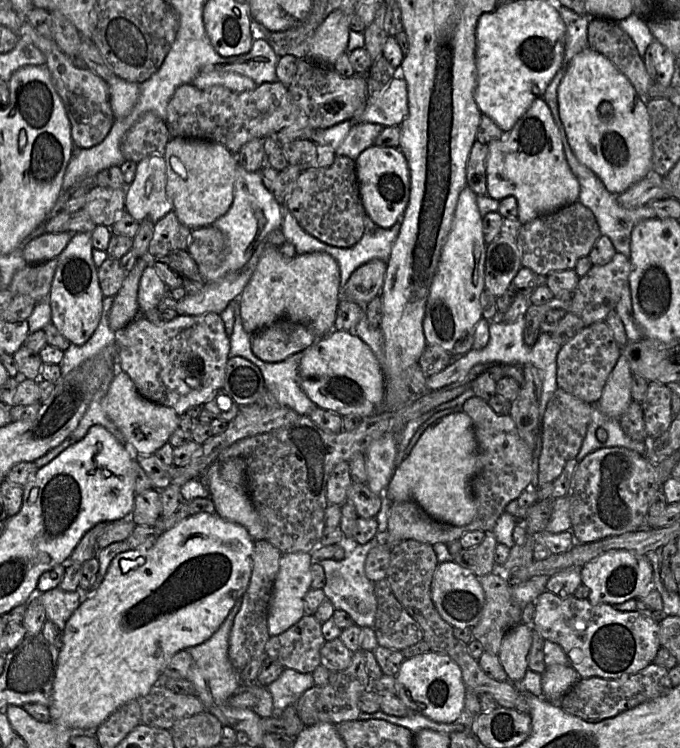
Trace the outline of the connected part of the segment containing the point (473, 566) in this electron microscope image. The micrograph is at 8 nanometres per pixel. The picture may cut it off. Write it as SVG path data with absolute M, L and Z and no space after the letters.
M483 531L484 540L473 548L462 548L454 557L454 561L460 566L470 570L478 578L498 571L494 561L497 545L495 534L491 531Z

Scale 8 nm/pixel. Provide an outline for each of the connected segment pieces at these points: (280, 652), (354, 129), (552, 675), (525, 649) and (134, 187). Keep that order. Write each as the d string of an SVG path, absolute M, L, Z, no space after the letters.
M304 615L285 632L270 636L265 646L266 656L284 668L312 673L320 665L321 649L326 642L321 626L314 615Z
M354 122L336 150L336 155L348 156L356 160L365 149L374 145L382 129L383 126L380 124Z
M555 664L541 674L543 698L550 702L559 700L579 681L580 677L570 665Z
M519 623L502 639L498 657L510 682L515 687L523 679L527 667L527 656L531 647L531 625Z
M163 155L151 156L138 163L135 178L126 189L125 210L139 223L144 220L157 222L173 210L173 204L166 193L166 164Z

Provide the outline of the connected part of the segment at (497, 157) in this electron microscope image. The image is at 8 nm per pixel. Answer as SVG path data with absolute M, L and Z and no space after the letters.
M543 97L533 101L509 132L504 132L501 138L492 140L487 145L489 150L486 169L487 195L499 201L507 196L515 197L518 204L517 218L522 225L578 200L580 192L578 180L566 161L559 130Z

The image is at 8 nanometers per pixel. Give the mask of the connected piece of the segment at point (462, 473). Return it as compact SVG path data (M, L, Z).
M453 412L432 423L414 445L410 456L395 468L387 487L392 502L414 501L436 520L454 526L469 524L477 514L471 483L479 471L479 448L473 422L463 412Z

